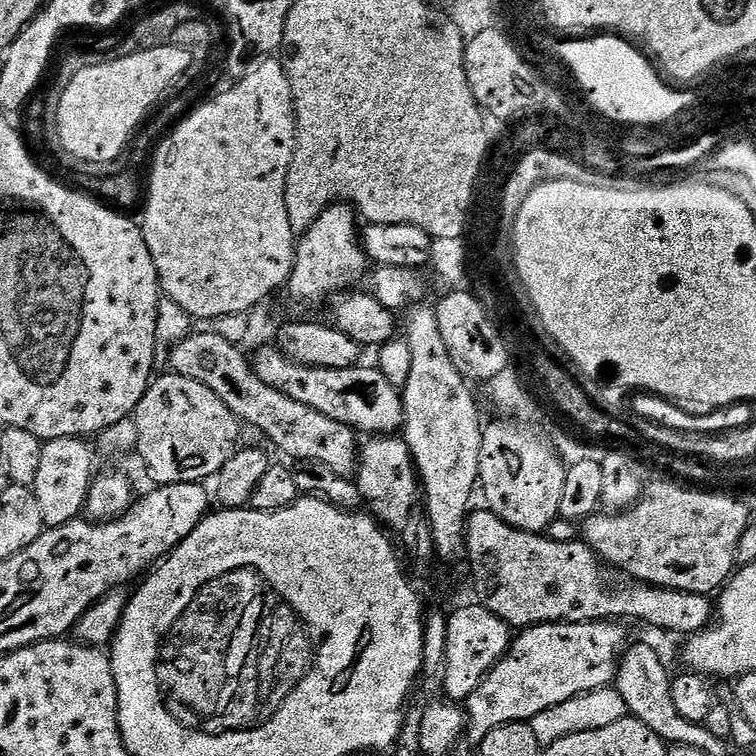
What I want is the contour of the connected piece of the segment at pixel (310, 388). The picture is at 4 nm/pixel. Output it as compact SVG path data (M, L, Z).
M275 346L258 349L251 362L252 369L266 386L274 386L274 390L286 394L286 398L294 398L294 402L302 402L302 406L310 406L310 410L318 410L318 414L326 414L326 418L334 418L334 422L342 422L342 426L350 426L357 434L386 436L399 433L404 427L401 389L386 382L386 374L382 374L379 367L326 370L302 366L290 362Z

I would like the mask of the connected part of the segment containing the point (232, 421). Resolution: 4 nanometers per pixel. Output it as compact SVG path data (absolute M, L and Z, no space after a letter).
M175 374L157 375L138 402L134 419L138 426L136 452L153 485L198 484L211 481L230 462L241 443L241 421L202 382Z

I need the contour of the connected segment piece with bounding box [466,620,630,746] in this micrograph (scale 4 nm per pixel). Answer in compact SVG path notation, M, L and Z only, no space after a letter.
M598 620L591 624L561 624L559 622L553 622L551 624L535 624L532 628L525 628L517 631L512 644L508 647L508 653L486 674L486 678L478 686L478 690L474 690L474 694L468 696L466 701L467 743L472 743L472 746L479 746L486 738L486 734L490 734L490 730L494 730L498 726L502 726L503 724L523 724L525 722L530 722L538 714L542 714L546 710L550 710L562 702L570 702L570 698L581 696L584 692L593 692L599 688L609 687L609 685L615 681L616 672L620 669L620 657L624 655L630 644L628 632L623 626L625 627L623 623L609 622L607 620Z

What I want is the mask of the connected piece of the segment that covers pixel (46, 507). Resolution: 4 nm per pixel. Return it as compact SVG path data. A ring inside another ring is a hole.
M78 436L44 441L34 491L38 498L38 506L42 506L45 528L62 526L77 519L85 511L88 491L94 479L92 456L94 457L93 445L87 439Z

